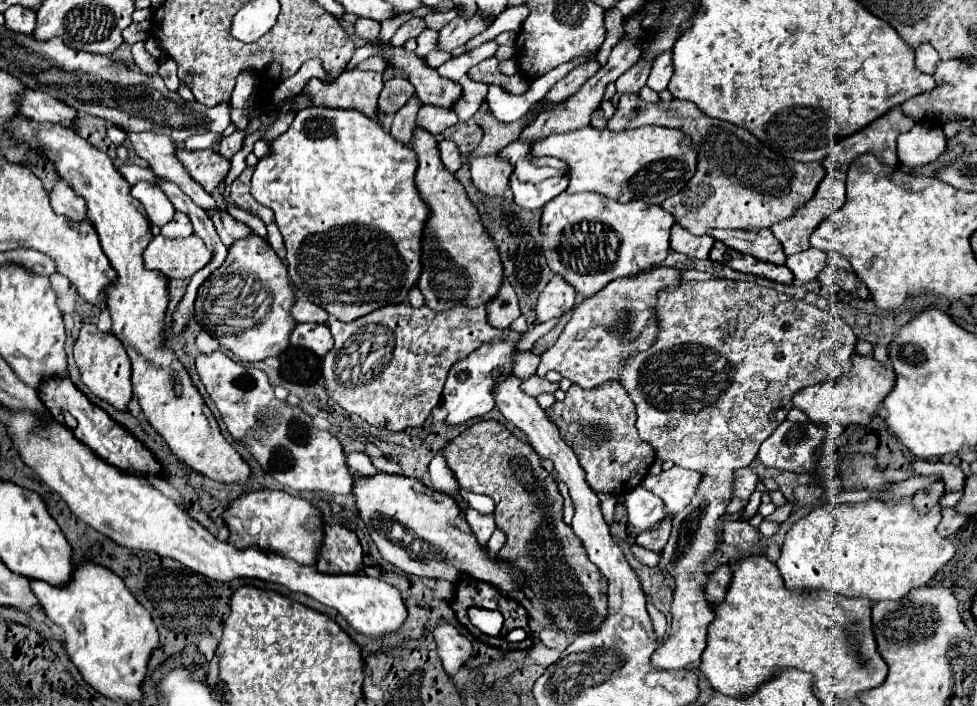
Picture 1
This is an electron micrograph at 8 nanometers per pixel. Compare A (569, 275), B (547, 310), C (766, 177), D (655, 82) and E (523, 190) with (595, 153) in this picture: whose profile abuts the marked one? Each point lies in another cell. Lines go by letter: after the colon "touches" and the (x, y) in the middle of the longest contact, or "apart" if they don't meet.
A: touches (613, 198)
B: apart
C: touches (672, 128)
D: apart
E: touches (567, 182)

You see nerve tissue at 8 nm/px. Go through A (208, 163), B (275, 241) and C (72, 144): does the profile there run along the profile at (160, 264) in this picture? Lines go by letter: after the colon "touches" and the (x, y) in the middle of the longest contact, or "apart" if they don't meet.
A: apart
B: apart
C: touches (151, 268)

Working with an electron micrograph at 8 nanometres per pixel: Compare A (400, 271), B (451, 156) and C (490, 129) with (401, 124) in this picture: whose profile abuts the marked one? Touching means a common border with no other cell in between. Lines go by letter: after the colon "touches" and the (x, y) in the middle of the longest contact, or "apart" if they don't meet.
A: touches (396, 139)
B: apart
C: apart

